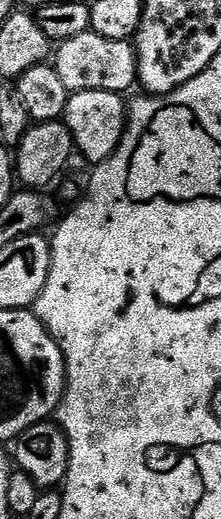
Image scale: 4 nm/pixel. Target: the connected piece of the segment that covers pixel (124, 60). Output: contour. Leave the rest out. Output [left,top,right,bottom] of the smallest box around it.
[53,31,139,94]

